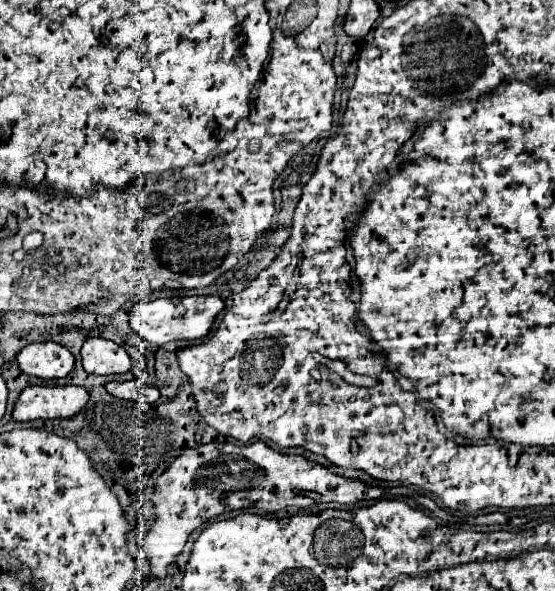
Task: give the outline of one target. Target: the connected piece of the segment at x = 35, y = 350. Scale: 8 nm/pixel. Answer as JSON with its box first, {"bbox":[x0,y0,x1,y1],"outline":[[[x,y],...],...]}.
{"bbox":[17,342,75,380],"outline":[[[41,342],[41,344],[25,346],[19,352],[17,362],[25,374],[53,380],[53,378],[65,378],[73,370],[75,358],[61,344]]]}

